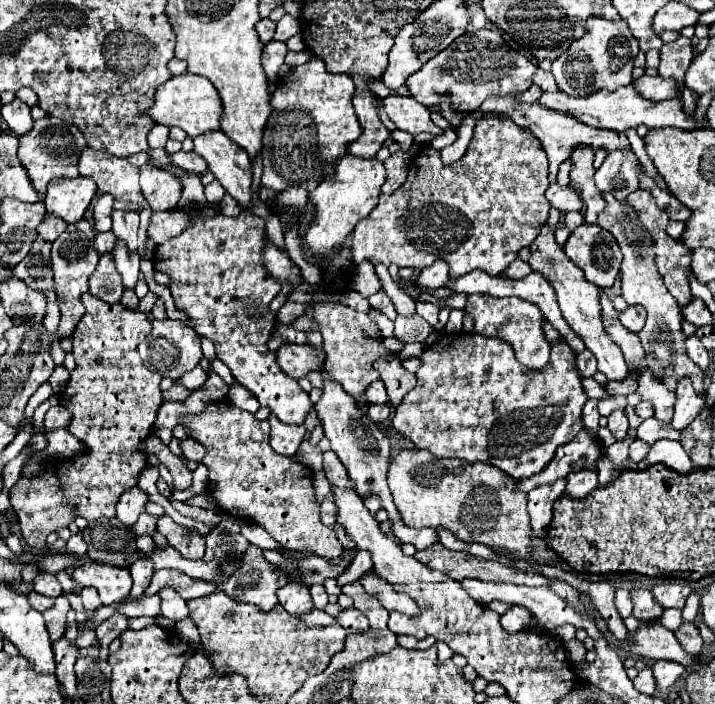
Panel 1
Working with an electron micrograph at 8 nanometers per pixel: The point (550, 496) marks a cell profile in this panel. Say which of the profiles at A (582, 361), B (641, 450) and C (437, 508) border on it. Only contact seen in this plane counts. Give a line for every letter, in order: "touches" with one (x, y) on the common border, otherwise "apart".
A: apart
B: apart
C: touches (528, 512)

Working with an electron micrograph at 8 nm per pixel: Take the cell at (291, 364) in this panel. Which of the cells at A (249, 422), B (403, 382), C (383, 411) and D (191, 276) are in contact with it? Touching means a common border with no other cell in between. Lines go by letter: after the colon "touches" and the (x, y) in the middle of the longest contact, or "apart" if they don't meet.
A: apart
B: apart
C: apart
D: touches (282, 370)

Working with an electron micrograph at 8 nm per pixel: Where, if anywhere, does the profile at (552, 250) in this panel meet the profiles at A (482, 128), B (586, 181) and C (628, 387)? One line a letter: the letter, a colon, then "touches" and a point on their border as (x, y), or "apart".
A: touches (536, 234)
B: apart
C: touches (622, 380)

